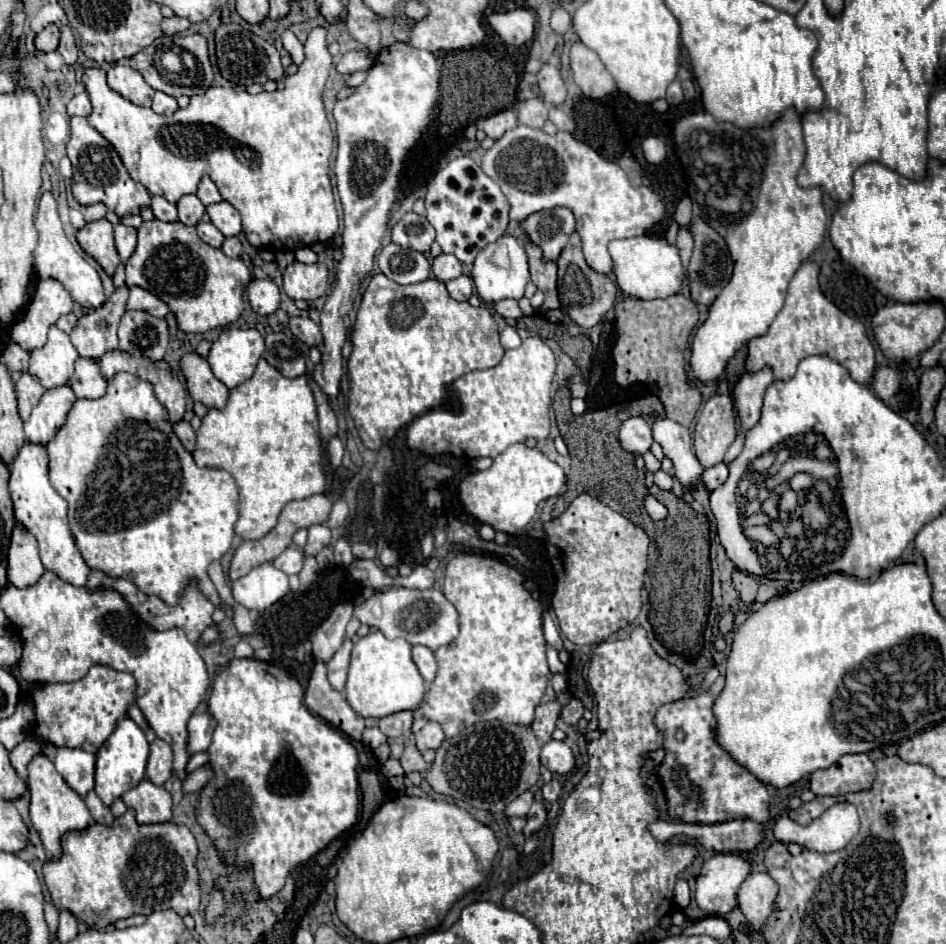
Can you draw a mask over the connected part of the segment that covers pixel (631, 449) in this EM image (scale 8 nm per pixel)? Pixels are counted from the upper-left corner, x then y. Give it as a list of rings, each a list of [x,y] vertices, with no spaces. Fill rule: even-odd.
[[[645,417],[627,419],[619,429],[619,443],[633,457],[643,457],[651,449],[651,443],[653,443],[649,421]]]

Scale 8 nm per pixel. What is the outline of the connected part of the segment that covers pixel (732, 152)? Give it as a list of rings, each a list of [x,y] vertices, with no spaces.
[[[791,107],[767,127],[741,129],[733,123],[717,121],[707,111],[699,111],[681,117],[673,127],[675,155],[689,175],[687,195],[693,201],[693,215],[701,217],[727,241],[731,259],[735,263],[731,283],[711,305],[707,321],[697,329],[697,335],[693,339],[689,359],[690,374],[701,383],[715,381],[723,373],[725,363],[741,345],[745,345],[753,337],[763,335],[769,329],[773,317],[783,307],[785,293],[795,271],[803,261],[811,257],[811,253],[821,245],[823,235],[826,235],[829,219],[823,209],[823,191],[819,187],[799,187],[795,181],[797,171],[805,159],[799,121],[799,113]]]

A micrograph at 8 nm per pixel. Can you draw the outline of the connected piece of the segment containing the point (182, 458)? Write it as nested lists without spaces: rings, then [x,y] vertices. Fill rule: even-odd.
[[[117,373],[109,385],[107,385],[107,395],[101,397],[101,399],[81,399],[81,401],[75,401],[73,403],[73,409],[69,411],[69,417],[67,417],[67,423],[59,429],[57,437],[47,445],[47,453],[49,453],[49,475],[51,475],[51,485],[59,491],[59,495],[69,503],[69,525],[71,525],[71,531],[77,539],[77,549],[81,553],[81,557],[85,559],[85,563],[91,567],[91,569],[97,569],[109,577],[123,577],[123,579],[129,579],[131,583],[137,585],[137,589],[141,589],[143,593],[147,595],[157,595],[161,597],[167,605],[175,605],[183,593],[183,583],[187,579],[197,579],[199,585],[201,585],[201,591],[207,595],[207,597],[213,597],[213,601],[217,601],[217,607],[223,605],[211,579],[207,577],[207,567],[209,563],[213,561],[219,561],[227,551],[229,551],[229,545],[233,541],[233,527],[239,519],[237,515],[237,505],[239,505],[239,495],[237,495],[237,487],[235,487],[235,481],[233,477],[223,471],[223,469],[199,469],[191,457],[191,453],[187,453],[183,449],[183,445],[179,443],[179,439],[175,437],[169,421],[167,421],[167,413],[163,409],[163,405],[155,399],[155,393],[153,393],[153,385],[149,385],[147,381],[141,381],[137,379],[135,375],[129,375],[129,373]]]

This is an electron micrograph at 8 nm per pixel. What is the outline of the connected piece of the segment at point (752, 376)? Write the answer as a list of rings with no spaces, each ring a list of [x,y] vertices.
[[[769,367],[757,371],[757,373],[743,373],[733,389],[733,403],[737,407],[737,419],[739,419],[739,435],[733,441],[733,445],[725,453],[725,463],[731,463],[743,449],[743,435],[749,431],[761,415],[761,403],[763,393],[773,381],[773,371]]]

